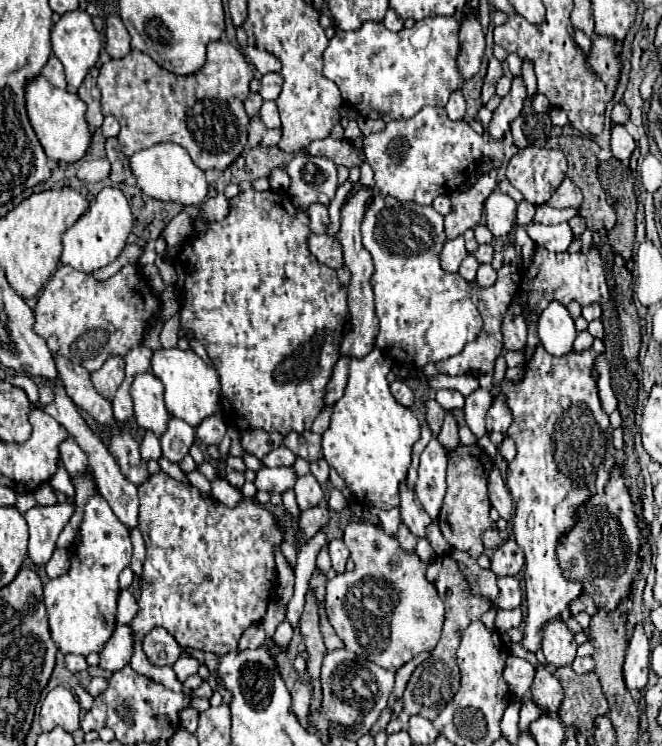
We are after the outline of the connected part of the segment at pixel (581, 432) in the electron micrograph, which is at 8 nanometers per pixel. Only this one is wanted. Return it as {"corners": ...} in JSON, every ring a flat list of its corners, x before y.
{"corners":[[543,345,535,349,531,359,525,363,525,377,519,383,511,383,503,379,491,389,493,399,505,395,505,403,513,413,513,423,507,435,517,443,517,455,507,465,505,483,513,501,517,501,517,509,513,515,513,533,515,541,525,551,525,585,527,585,527,625,523,631,521,647,535,653,541,645,541,627,553,619,553,613,561,613,569,607,573,599,581,595,581,585,577,581,567,581,561,575,559,559,555,557,555,545,559,543,559,533,565,533,575,523,571,517,571,509,581,505,591,497,591,493,601,493,607,483,607,473,611,465,615,465,615,447,613,447,613,427,609,423,609,415,603,411,597,391,597,373,595,363,597,353,593,347,585,351,569,351,561,357,553,357,545,351]]}

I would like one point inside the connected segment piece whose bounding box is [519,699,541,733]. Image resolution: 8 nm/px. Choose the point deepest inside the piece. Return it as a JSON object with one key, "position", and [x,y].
{"position":[529,711]}

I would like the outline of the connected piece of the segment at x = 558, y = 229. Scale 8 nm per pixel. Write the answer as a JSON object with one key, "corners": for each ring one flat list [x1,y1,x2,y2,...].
{"corners":[[529,223,527,227,527,233,529,237,545,247,547,251,553,251,553,253,561,253,561,251,567,251,567,247,571,245,573,241,573,233,569,229,567,223,559,223,559,225,541,225,541,223]]}

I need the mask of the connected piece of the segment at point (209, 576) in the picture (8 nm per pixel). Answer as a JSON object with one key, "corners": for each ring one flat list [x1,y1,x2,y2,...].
{"corners":[[161,471,139,485,139,529,147,545,147,559,141,575,139,613,131,627,137,633,163,627,181,647,213,653,235,651,241,633,263,619,267,605,273,599,277,577,273,549,283,541,283,533,279,531,273,513,245,499,235,509,229,509,221,503,203,499,195,487,185,487]]}

